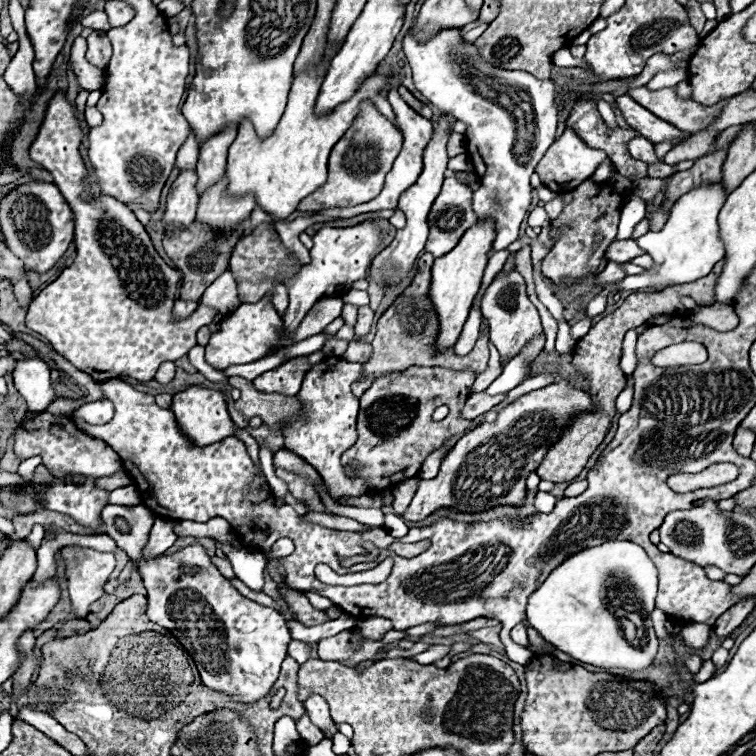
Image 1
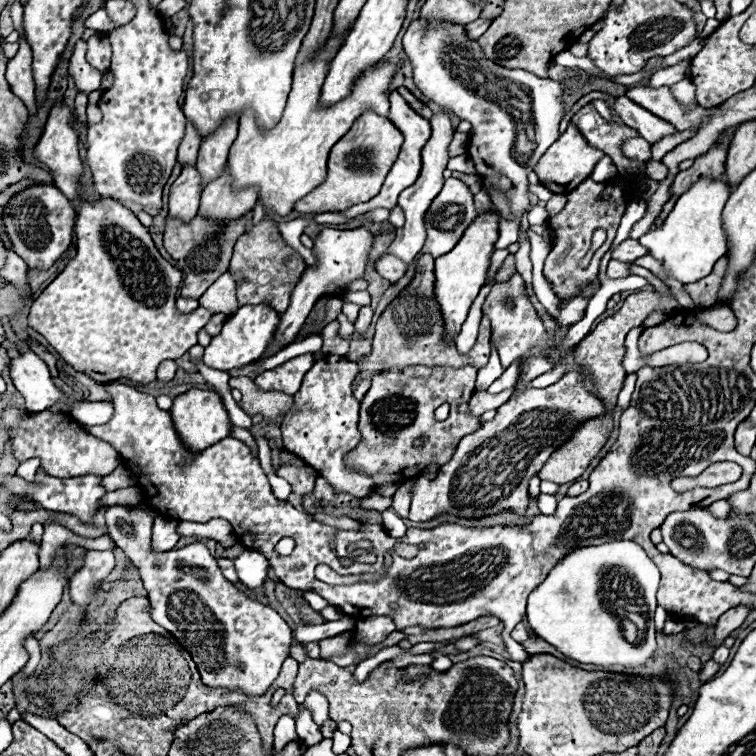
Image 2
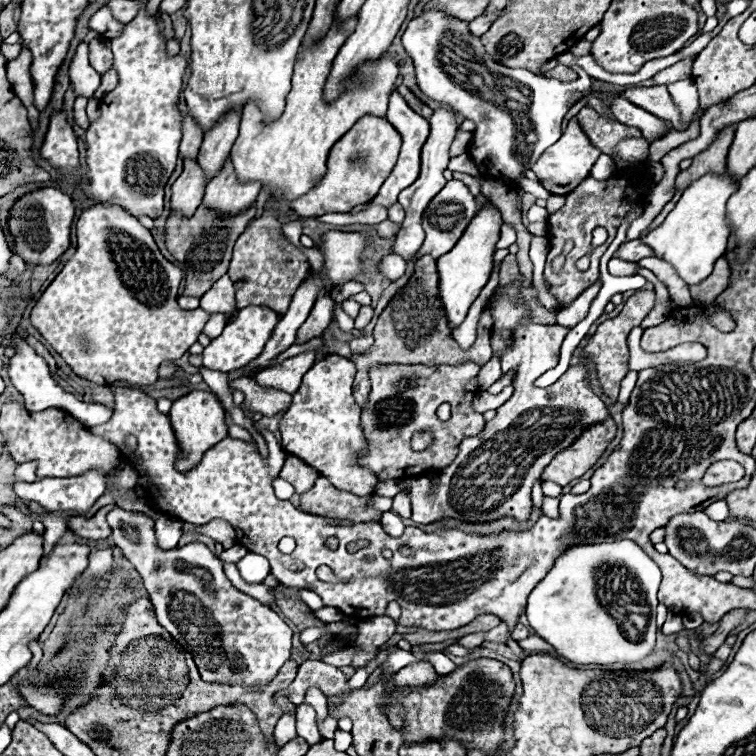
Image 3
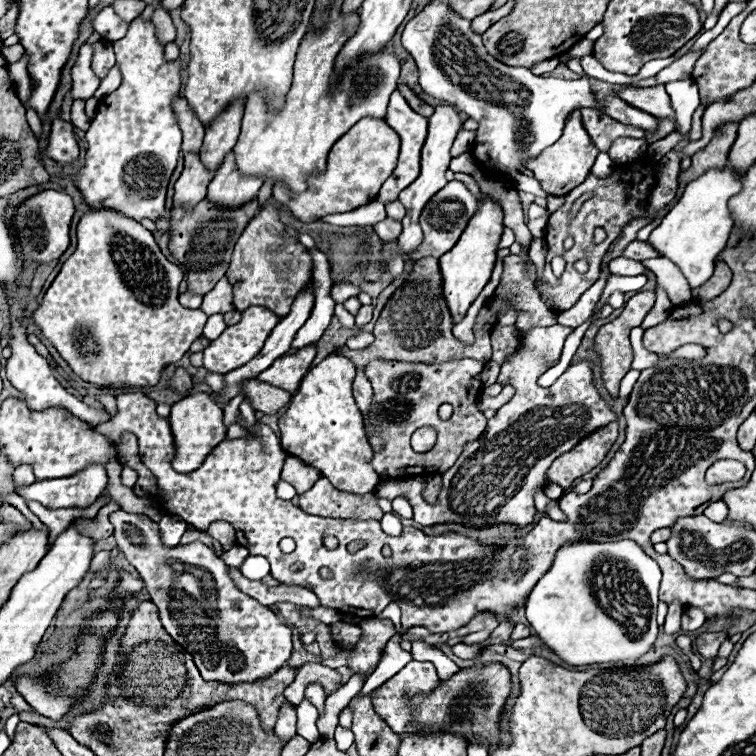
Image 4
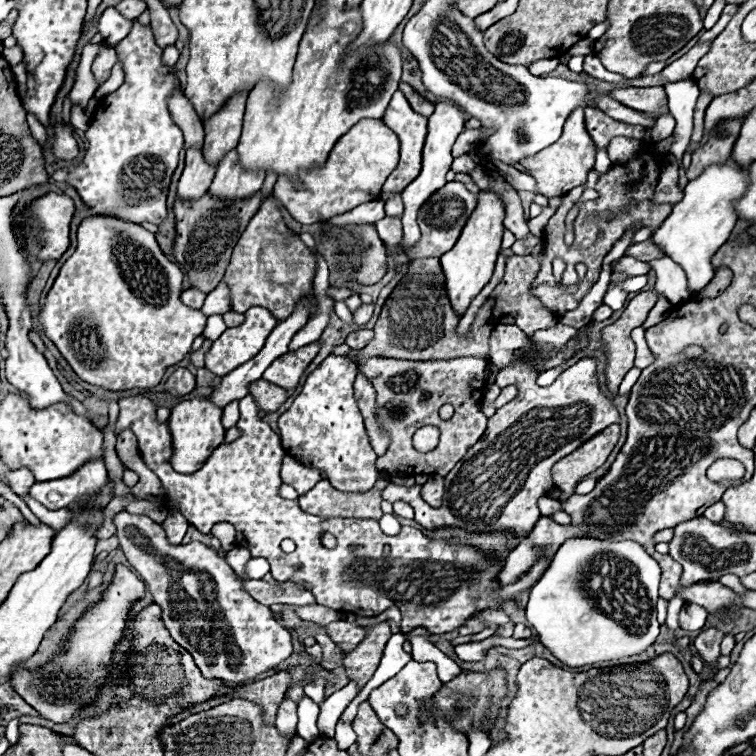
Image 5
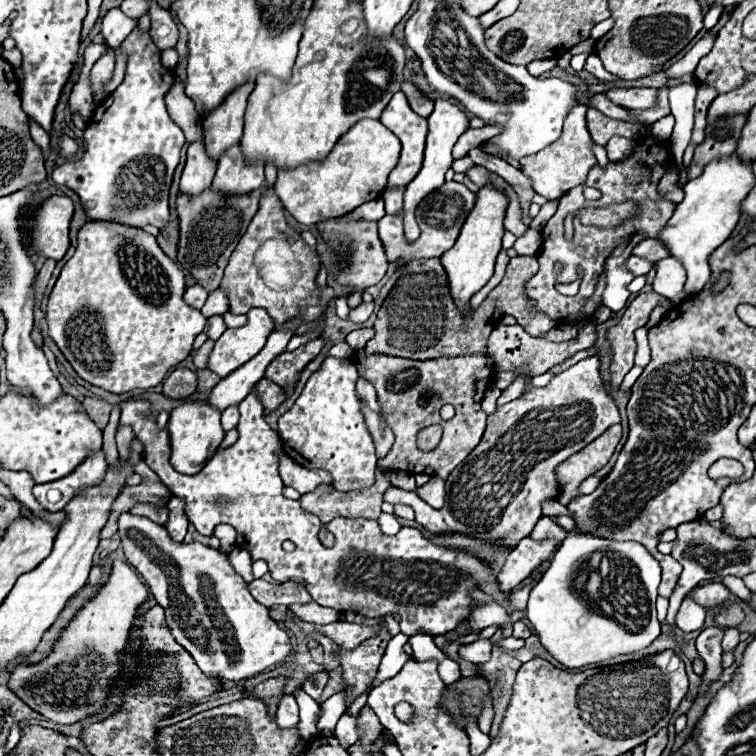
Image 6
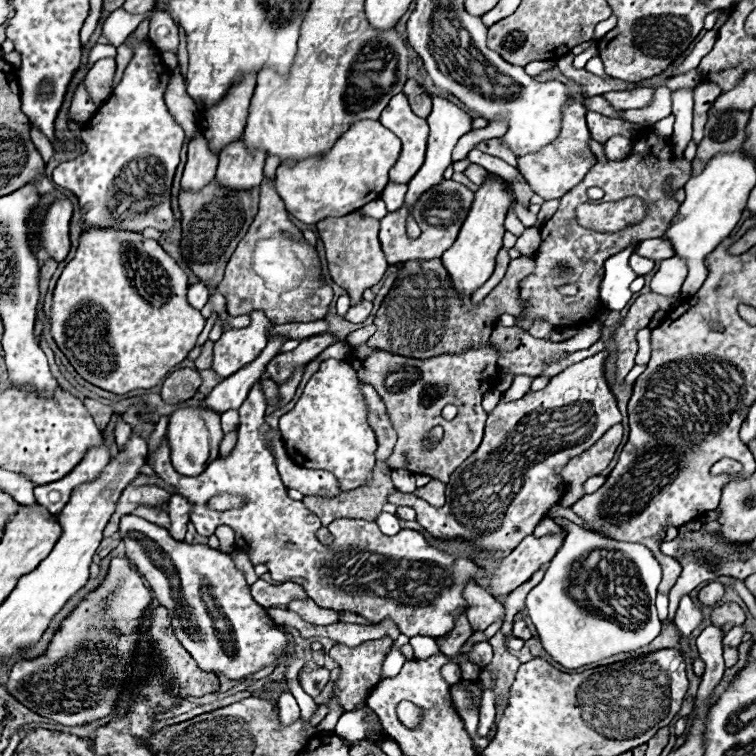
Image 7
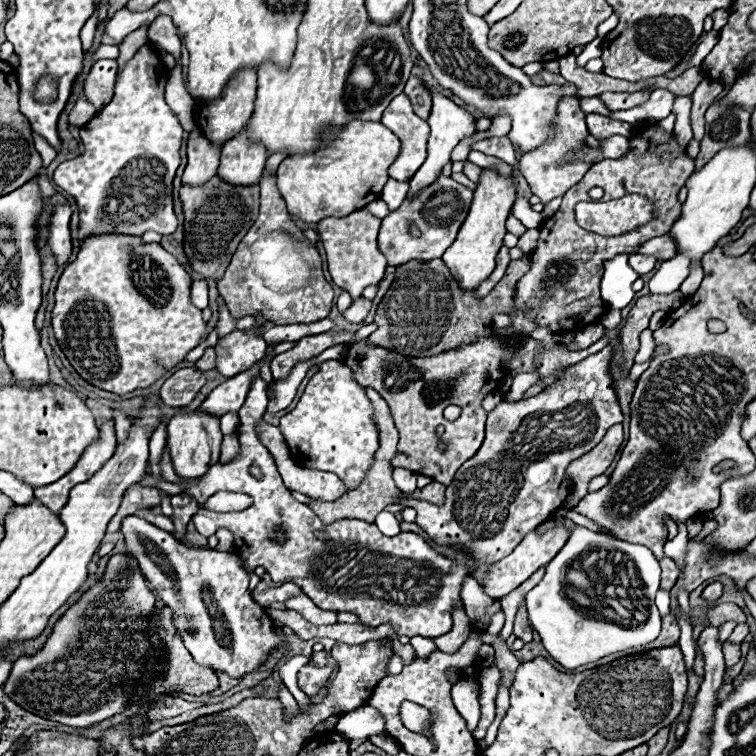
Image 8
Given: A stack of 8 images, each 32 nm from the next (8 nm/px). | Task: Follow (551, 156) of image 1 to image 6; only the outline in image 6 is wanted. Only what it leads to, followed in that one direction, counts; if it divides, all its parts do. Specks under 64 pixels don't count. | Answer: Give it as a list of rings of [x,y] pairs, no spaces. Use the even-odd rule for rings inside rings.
[[[574,106],[574,110],[570,110],[570,114],[566,116],[562,136],[554,144],[546,146],[546,150],[540,150],[538,154],[532,154],[530,158],[520,158],[522,172],[528,178],[532,178],[536,194],[548,200],[560,198],[574,186],[586,182],[586,174],[590,172],[590,168],[596,166],[596,158],[592,152],[592,138],[586,130],[586,116],[584,116],[586,110],[588,110],[586,106]]]

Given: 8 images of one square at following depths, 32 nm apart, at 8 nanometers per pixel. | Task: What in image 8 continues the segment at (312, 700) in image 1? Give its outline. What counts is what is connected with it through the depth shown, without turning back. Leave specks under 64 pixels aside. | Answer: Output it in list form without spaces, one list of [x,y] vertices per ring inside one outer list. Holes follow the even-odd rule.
[[[302,666],[298,672],[298,686],[308,694],[308,696],[316,696],[318,690],[322,686],[326,686],[326,682],[330,680],[330,668],[316,668],[316,666]]]

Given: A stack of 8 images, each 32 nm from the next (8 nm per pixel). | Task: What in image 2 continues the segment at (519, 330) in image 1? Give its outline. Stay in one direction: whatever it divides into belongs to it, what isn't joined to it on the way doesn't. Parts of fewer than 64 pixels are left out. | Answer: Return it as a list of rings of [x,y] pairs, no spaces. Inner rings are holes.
[[[512,274],[506,282],[496,282],[490,288],[490,294],[486,296],[482,304],[484,316],[490,318],[492,324],[492,342],[498,348],[502,366],[510,366],[510,362],[518,360],[518,352],[526,352],[526,346],[534,346],[534,340],[548,338],[546,330],[542,326],[542,320],[538,318],[534,306],[524,294],[524,280],[520,274]]]

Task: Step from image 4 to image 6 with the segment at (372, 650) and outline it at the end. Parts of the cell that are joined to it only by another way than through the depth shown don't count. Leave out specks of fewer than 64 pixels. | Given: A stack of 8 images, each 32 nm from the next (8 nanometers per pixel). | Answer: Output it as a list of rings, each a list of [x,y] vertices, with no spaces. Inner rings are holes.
[[[380,626],[378,636],[365,640],[353,650],[349,651],[338,646],[333,652],[333,656],[340,660],[340,666],[344,668],[346,686],[354,686],[354,694],[348,702],[358,698],[366,690],[366,686],[374,680],[388,640],[390,640],[388,628]]]

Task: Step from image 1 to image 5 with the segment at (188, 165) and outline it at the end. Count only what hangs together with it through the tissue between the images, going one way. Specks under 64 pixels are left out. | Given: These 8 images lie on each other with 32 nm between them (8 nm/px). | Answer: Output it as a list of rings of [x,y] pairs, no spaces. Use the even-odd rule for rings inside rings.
[[[180,88],[170,98],[170,112],[174,116],[174,122],[184,132],[184,150],[200,148],[202,146],[202,140],[204,140],[202,120],[198,118],[198,114],[194,114],[194,108],[190,108],[188,98],[182,94]]]

